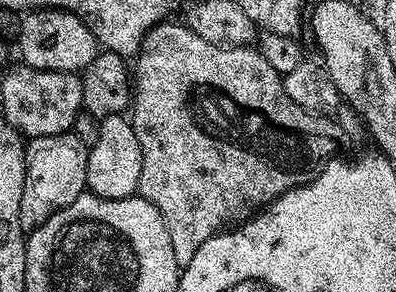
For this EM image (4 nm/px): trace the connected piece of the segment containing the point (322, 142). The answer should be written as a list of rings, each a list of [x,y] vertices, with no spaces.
[[[164,21],[156,25],[137,49],[139,64],[133,67],[133,102],[129,108],[129,118],[133,129],[137,133],[137,141],[141,145],[141,181],[138,194],[150,201],[159,210],[165,225],[169,229],[169,241],[173,245],[173,255],[177,257],[180,269],[187,267],[193,261],[193,253],[209,241],[209,237],[219,234],[220,231],[247,222],[252,215],[263,210],[268,203],[272,203],[281,193],[294,187],[300,187],[315,178],[323,169],[328,159],[336,158],[339,147],[339,138],[343,131],[334,122],[334,118],[326,115],[316,115],[314,111],[307,111],[283,88],[283,76],[261,57],[261,53],[254,46],[228,47],[221,43],[210,43],[205,37],[197,37],[182,22]]]

